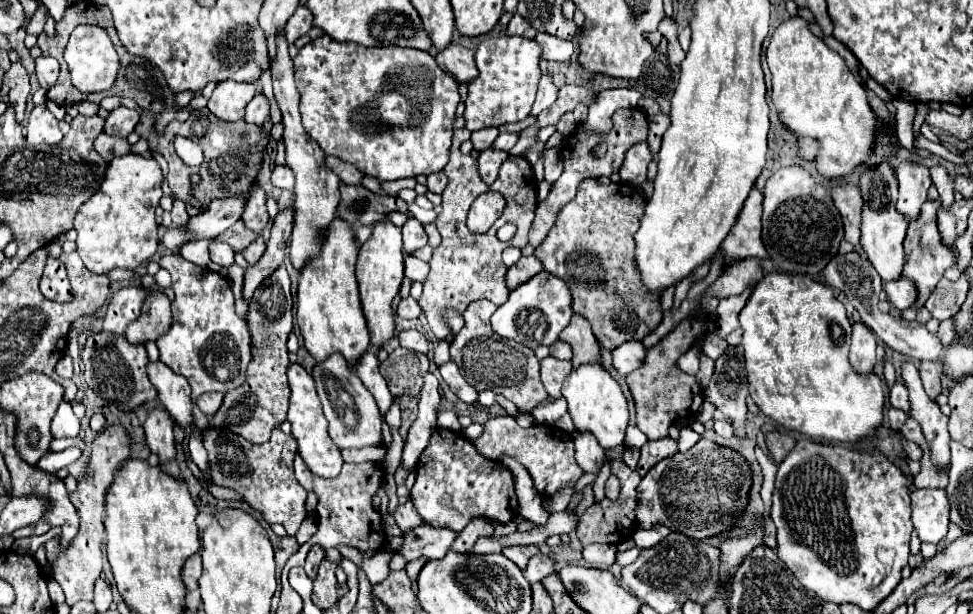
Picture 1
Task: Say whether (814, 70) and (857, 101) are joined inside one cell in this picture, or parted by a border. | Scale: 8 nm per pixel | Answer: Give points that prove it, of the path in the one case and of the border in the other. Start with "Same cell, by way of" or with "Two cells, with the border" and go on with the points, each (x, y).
Same cell, by way of (855, 97)

